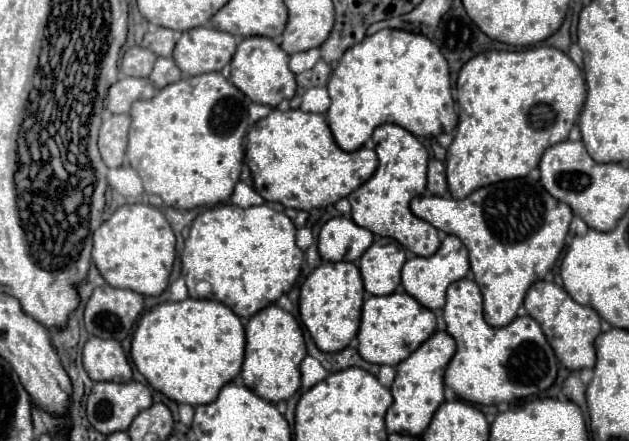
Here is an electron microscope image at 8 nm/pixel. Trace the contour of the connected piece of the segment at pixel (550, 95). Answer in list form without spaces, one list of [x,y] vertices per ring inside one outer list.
[[[557,48],[489,50],[473,56],[457,78],[459,124],[445,160],[451,196],[461,200],[481,186],[527,176],[549,146],[567,140],[585,96],[581,68]]]

